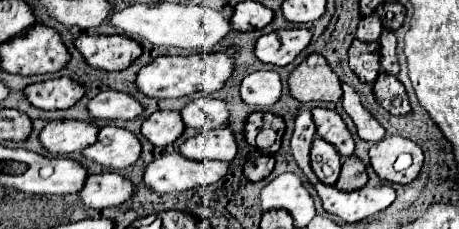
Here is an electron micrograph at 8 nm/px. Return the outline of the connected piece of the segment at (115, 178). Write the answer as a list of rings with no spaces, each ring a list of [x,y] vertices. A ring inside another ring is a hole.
[[[100,173],[100,175],[90,175],[86,179],[80,199],[88,207],[104,209],[128,201],[134,193],[136,193],[134,183],[128,177],[118,173]]]

